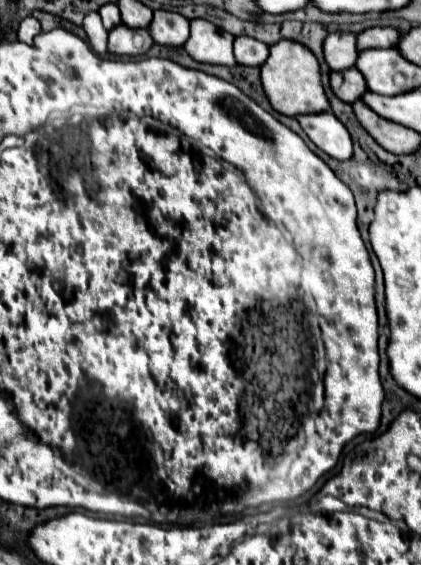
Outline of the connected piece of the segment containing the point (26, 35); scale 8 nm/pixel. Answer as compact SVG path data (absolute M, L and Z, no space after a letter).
M27 16L27 18L21 22L17 36L19 36L21 42L25 42L25 44L33 44L33 38L35 38L39 32L41 32L39 20L33 18L33 16Z

